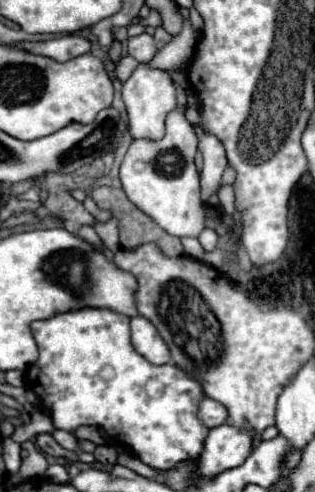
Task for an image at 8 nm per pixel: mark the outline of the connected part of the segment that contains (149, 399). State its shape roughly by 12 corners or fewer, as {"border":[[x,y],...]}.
{"border":[[130,319],[34,321],[56,429],[102,429],[152,469],[204,451],[200,381],[152,365]]}

